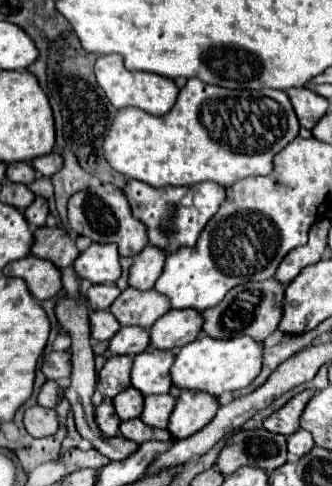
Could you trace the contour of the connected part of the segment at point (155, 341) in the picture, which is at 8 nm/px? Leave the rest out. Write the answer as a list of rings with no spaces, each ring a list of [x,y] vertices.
[[[166,312],[150,328],[150,346],[156,350],[176,350],[200,336],[204,324],[198,312]]]

